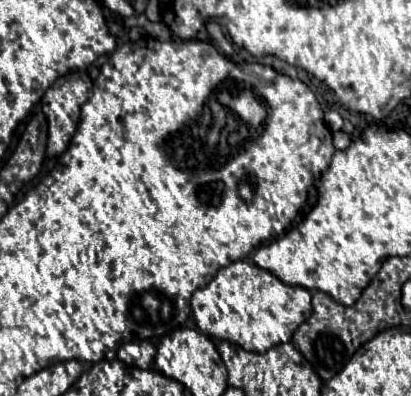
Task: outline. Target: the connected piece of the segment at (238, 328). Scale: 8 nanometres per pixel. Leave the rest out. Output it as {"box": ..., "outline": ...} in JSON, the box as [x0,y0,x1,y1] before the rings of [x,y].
{"box":[191,261,313,353],"outline":[[[235,261],[219,269],[207,287],[193,293],[191,309],[203,333],[241,345],[245,351],[253,353],[265,353],[279,343],[289,343],[295,329],[309,319],[313,311],[311,293],[305,287],[285,285],[273,273],[251,261]]]}

